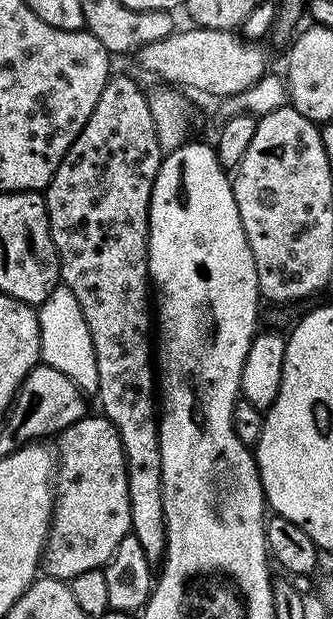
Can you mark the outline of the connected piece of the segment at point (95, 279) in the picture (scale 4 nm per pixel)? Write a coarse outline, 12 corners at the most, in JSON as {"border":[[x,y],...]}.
{"border":[[114,73],[44,192],[61,286],[166,553],[147,92]]}

